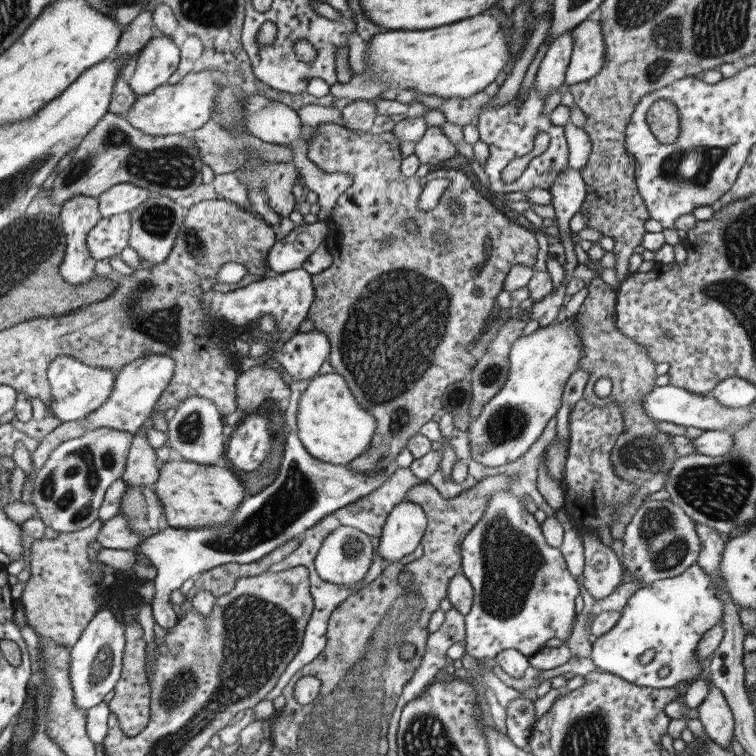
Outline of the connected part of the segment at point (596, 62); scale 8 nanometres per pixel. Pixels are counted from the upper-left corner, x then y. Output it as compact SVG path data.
M586 19L572 30L574 50L565 72L565 84L574 85L594 78L606 62L606 43L602 37L601 24Z

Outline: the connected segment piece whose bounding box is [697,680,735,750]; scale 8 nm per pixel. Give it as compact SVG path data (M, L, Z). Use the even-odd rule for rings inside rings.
M710 684L711 692L705 701L697 708L698 718L710 740L722 746L724 750L731 750L735 730L732 709L728 705L722 692Z

